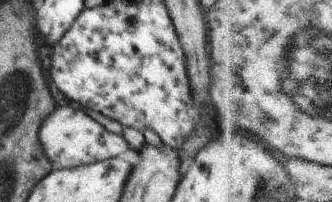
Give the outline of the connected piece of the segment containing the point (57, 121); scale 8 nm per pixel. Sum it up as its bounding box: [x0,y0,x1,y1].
[39,106,129,170]

